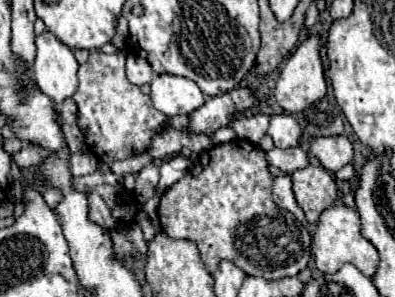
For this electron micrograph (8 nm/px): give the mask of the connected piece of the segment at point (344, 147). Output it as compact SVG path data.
M320 137L310 143L310 155L320 161L320 165L328 171L338 171L352 161L352 143L348 137Z

